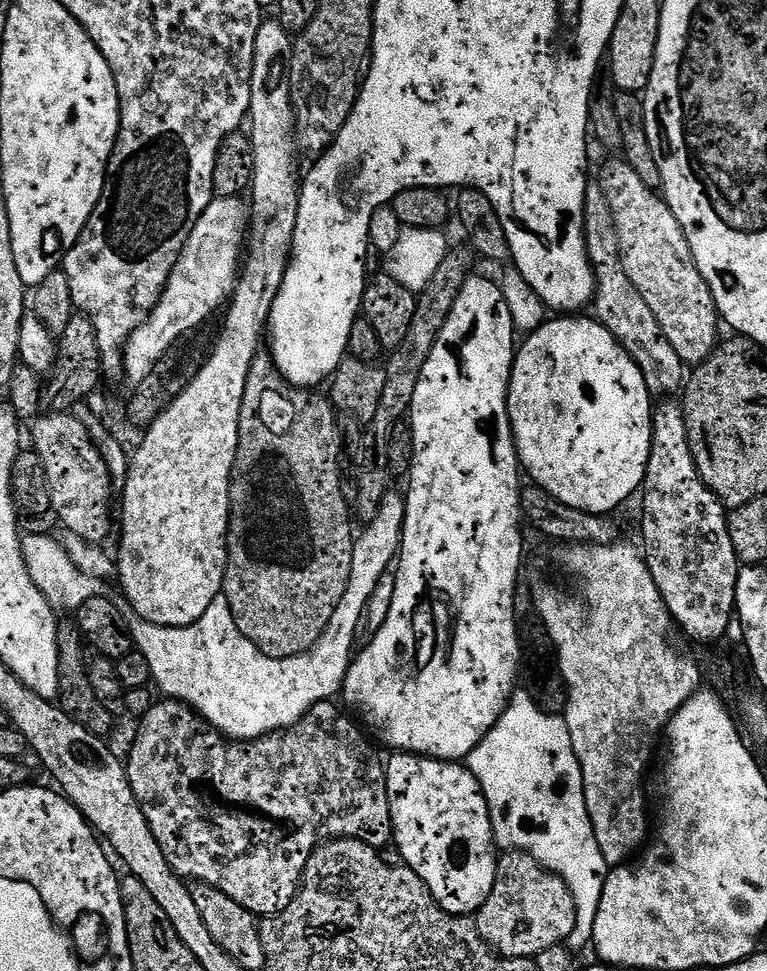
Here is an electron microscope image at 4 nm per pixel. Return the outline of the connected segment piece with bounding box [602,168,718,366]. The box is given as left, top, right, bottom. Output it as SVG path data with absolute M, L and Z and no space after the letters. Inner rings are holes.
M616 168L602 183L610 209L610 219L618 237L618 251L630 282L654 310L670 346L678 350L685 365L704 363L716 349L716 300L696 265L686 234L674 218L663 195L648 189L648 184L632 168Z

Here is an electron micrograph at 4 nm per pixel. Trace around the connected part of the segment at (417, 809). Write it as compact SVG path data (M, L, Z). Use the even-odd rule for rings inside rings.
M400 750L396 756L387 757L386 771L388 774L388 801L390 802L390 818L392 819L392 830L394 833L394 844L400 847L399 859L407 867L415 870L418 878L428 887L440 909L449 912L452 916L468 916L480 911L481 906L490 898L490 890L494 890L494 878L496 877L496 861L498 859L498 849L494 843L494 826L490 822L490 800L486 795L486 789L478 779L476 773L469 772L467 767L460 762L449 762L447 760L437 760L431 756L413 754L410 751Z

